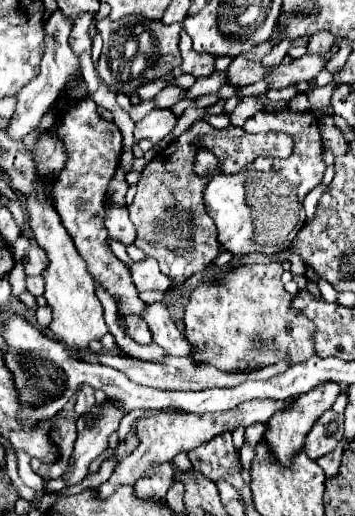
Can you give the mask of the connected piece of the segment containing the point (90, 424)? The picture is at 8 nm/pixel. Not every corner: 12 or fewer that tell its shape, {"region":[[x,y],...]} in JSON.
{"region":[[105,402],[77,420],[79,436],[63,474],[67,486],[87,478],[89,464],[127,412]]}

